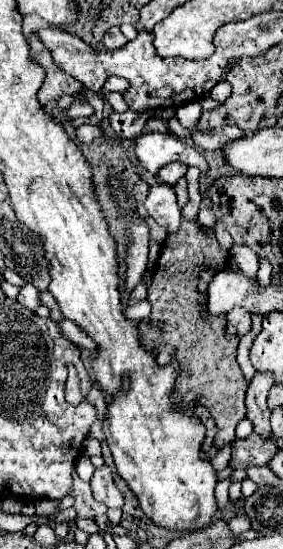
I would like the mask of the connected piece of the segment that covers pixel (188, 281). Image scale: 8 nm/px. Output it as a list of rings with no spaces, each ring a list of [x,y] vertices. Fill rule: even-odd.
[[[183,218],[179,232],[167,234],[161,246],[153,282],[147,288],[147,300],[153,306],[151,316],[139,326],[143,344],[157,350],[161,364],[169,362],[171,356],[177,356],[181,366],[179,396],[185,402],[197,398],[199,404],[211,412],[211,418],[219,428],[215,438],[219,448],[235,440],[235,426],[245,418],[245,378],[235,360],[239,336],[227,336],[227,314],[207,312],[207,286],[217,272],[227,268],[227,264],[229,252],[219,246],[209,228]],[[157,320],[163,324],[159,328],[151,326],[151,322]]]

